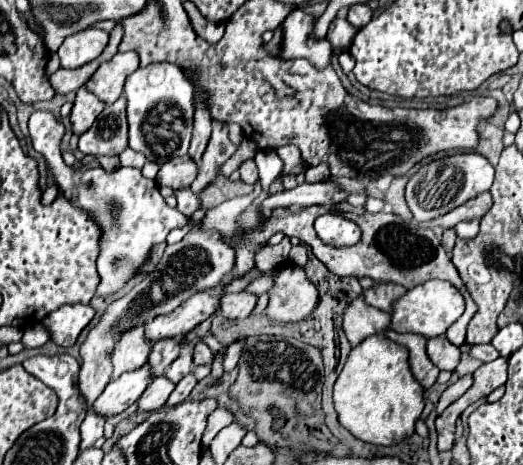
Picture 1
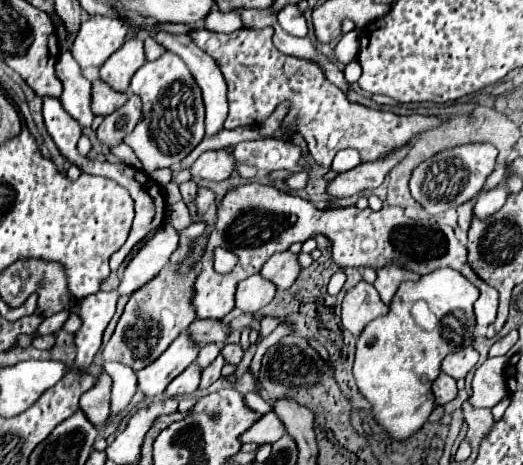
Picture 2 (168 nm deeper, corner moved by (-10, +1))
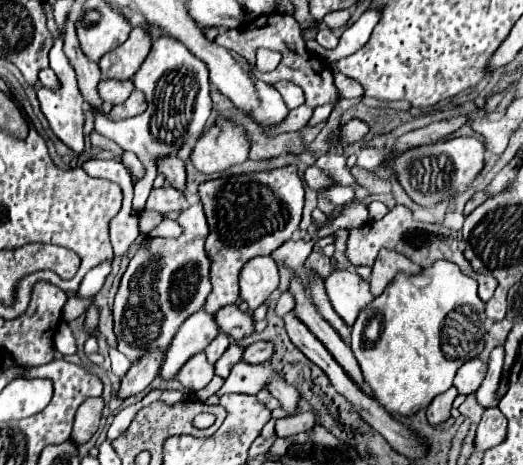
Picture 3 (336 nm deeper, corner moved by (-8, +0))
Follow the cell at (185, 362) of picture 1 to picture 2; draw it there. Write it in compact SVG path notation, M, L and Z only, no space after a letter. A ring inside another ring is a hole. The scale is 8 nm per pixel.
M206 344L206 346L202 346L202 350L200 350L200 354L198 354L198 358L196 358L196 364L200 366L200 368L206 368L218 354L220 354L220 346L216 346L216 344Z

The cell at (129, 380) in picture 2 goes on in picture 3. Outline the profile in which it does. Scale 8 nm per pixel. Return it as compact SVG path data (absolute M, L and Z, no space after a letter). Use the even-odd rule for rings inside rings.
M108 349L108 353L110 353L110 359L112 359L112 367L110 367L110 371L114 373L114 375L118 375L118 379L122 379L126 373L128 373L128 369L130 369L130 359L126 359L120 351L116 351L116 349Z

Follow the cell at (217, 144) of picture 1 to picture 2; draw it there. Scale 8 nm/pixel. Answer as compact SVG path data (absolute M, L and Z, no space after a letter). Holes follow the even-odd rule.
M208 188L198 190L196 210L206 222L206 232L196 240L182 242L178 246L178 250L170 256L168 266L164 266L162 272L156 278L152 278L148 284L144 284L134 294L130 294L130 300L124 306L118 326L116 326L110 342L104 346L104 352L102 352L104 362L116 360L116 362L132 366L134 370L142 370L148 364L152 364L196 320L196 312L192 310L192 290L194 290L198 270L196 270L196 266L192 266L192 270L180 270L180 262L184 262L184 258L188 258L188 246L196 246L196 250L202 250L204 240L208 238L210 230L214 228L216 196L212 190L208 190Z

